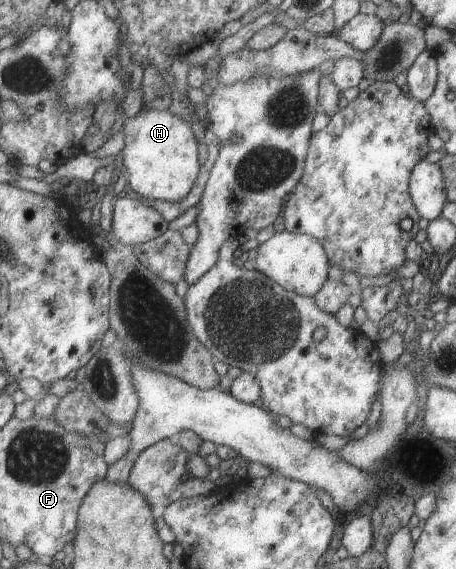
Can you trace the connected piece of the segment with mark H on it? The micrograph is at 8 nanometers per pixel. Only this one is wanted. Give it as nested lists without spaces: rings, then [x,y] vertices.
[[[144,109],[134,116],[123,118],[122,164],[126,172],[126,189],[150,201],[178,202],[194,186],[199,173],[194,134],[184,116],[179,117],[168,109]]]

